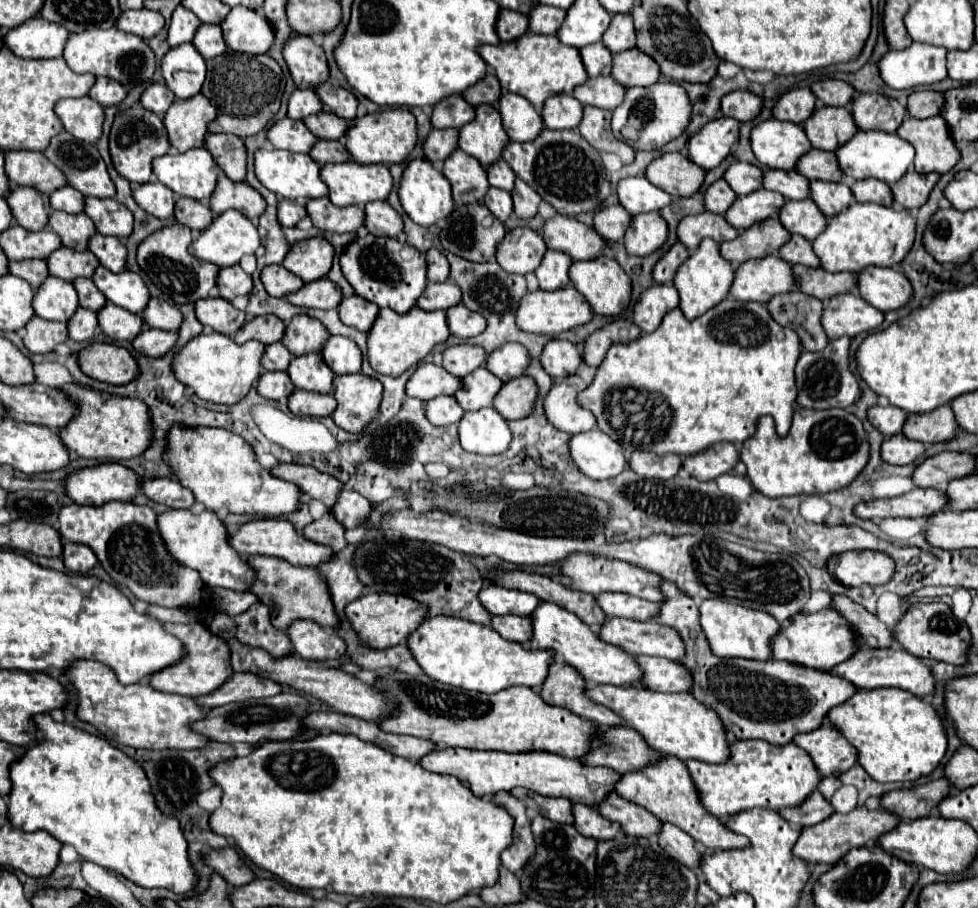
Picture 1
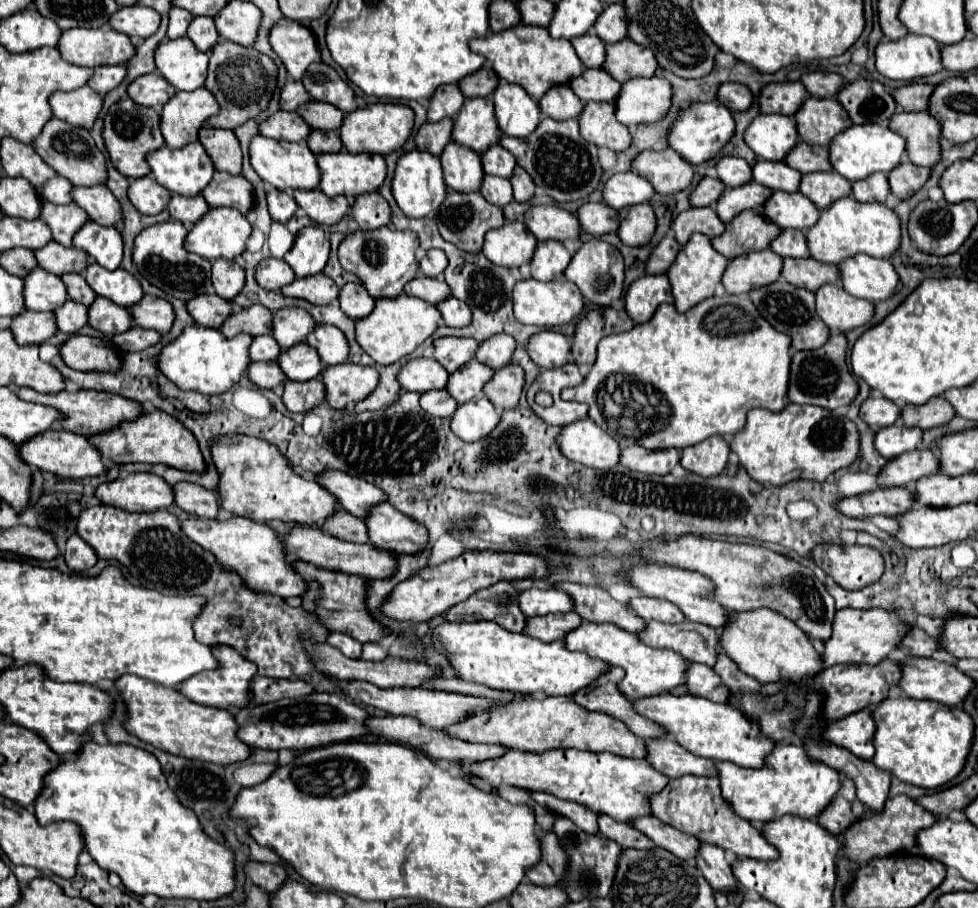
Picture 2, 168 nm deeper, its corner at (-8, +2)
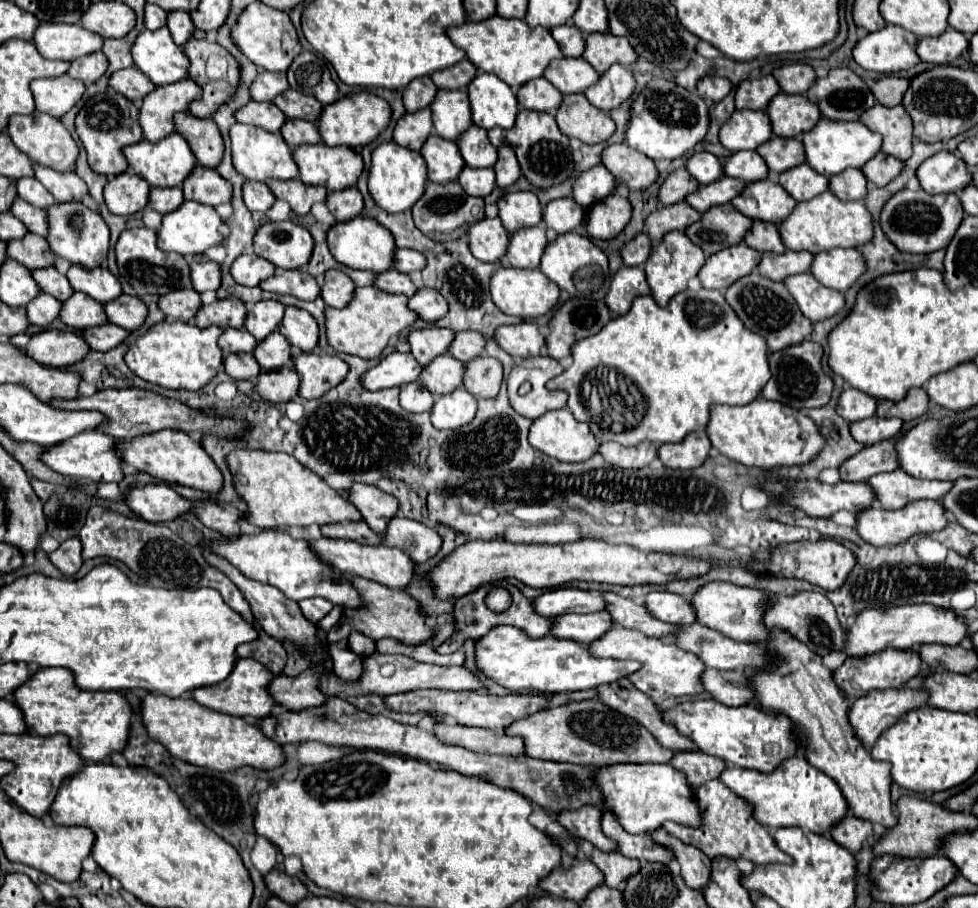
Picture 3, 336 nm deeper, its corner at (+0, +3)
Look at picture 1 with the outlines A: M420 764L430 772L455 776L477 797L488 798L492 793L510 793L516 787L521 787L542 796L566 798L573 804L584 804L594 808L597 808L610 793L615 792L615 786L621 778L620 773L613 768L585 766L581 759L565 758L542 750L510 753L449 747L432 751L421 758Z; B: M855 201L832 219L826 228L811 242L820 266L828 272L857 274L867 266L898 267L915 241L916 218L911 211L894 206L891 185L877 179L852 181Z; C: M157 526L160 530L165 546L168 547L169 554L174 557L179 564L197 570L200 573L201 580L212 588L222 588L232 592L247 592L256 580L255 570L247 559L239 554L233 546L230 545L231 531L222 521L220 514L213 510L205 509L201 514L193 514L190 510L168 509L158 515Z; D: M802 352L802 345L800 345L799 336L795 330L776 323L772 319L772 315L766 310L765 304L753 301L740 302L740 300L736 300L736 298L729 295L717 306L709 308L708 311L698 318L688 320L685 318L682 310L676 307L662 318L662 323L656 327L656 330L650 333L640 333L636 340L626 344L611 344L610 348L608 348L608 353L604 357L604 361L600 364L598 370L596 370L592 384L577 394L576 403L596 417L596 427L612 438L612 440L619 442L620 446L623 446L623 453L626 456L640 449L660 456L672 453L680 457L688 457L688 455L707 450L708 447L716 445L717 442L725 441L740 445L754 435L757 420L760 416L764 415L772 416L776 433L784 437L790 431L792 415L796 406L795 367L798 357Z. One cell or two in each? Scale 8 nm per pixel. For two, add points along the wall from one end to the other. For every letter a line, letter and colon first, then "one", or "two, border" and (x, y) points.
A: one
B: two, border (854, 201), (872, 201), (886, 206), (893, 206)
C: one
D: one

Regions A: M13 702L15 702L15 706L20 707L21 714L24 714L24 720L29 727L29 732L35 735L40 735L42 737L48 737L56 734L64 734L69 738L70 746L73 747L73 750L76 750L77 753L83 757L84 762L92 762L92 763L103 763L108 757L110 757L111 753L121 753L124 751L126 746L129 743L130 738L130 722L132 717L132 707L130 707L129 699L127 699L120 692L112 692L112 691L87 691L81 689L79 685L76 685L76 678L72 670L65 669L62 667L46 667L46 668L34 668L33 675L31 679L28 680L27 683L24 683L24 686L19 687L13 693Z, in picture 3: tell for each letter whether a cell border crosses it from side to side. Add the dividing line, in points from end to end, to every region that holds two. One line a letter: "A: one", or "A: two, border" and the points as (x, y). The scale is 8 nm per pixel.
A: one

